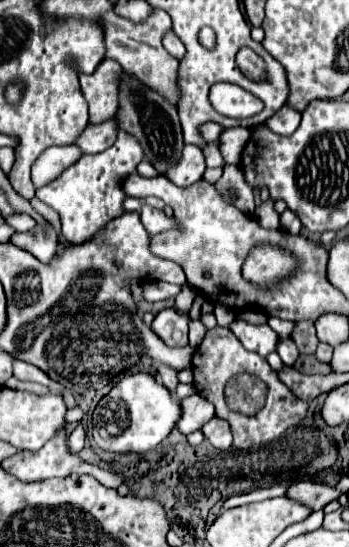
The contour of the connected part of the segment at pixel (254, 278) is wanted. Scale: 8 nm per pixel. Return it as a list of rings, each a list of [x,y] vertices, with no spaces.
[[[262,244],[250,252],[244,264],[244,278],[254,284],[266,286],[270,282],[280,282],[284,276],[292,274],[294,268],[296,260],[290,252]]]

